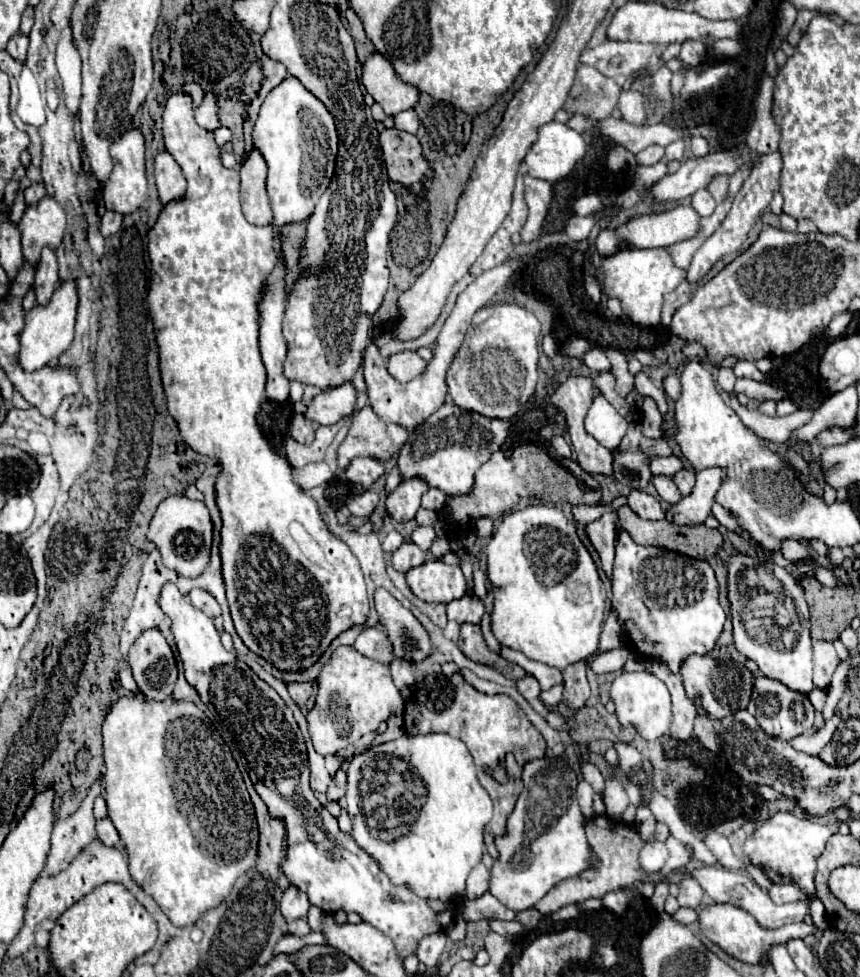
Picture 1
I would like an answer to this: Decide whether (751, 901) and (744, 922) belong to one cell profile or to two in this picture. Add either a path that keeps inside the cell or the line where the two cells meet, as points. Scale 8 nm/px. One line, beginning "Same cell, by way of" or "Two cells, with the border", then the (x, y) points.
Two cells, with the border (711, 901), (719, 904), (729, 903), (740, 906), (749, 914), (752, 914), (757, 919), (757, 922), (765, 928), (775, 929), (788, 923), (803, 921)

